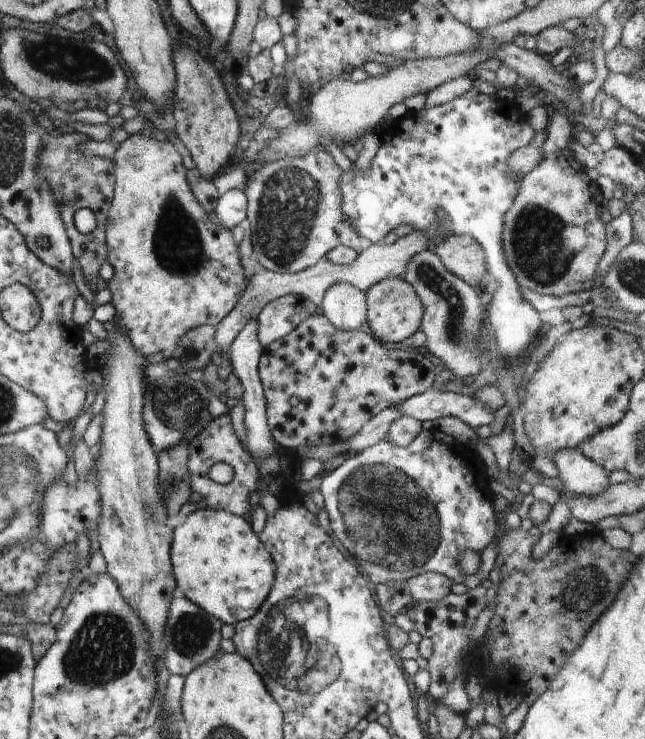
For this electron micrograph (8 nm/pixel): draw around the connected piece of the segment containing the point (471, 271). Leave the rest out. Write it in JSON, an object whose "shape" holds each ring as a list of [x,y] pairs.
{"shape":[[[450,236],[436,245],[432,251],[450,272],[469,286],[479,289],[487,269],[482,246],[472,236]]]}

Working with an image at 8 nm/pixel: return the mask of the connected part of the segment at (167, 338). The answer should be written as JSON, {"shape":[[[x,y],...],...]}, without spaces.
{"shape":[[[139,133],[128,136],[124,142],[116,148],[116,154],[113,159],[115,188],[110,209],[108,210],[107,221],[102,224],[105,230],[105,242],[107,246],[107,262],[114,268],[114,276],[108,283],[108,289],[114,293],[114,299],[111,302],[116,309],[116,317],[120,325],[128,332],[126,336],[134,344],[134,348],[146,358],[147,363],[164,363],[172,355],[175,340],[178,340],[182,334],[198,326],[208,325],[216,327],[238,304],[242,298],[247,281],[245,280],[243,265],[240,260],[239,247],[234,241],[231,230],[223,228],[220,224],[215,224],[208,218],[208,211],[192,194],[188,182],[186,182],[186,169],[182,164],[181,155],[174,147],[172,142],[158,141],[154,135],[140,136]]]}

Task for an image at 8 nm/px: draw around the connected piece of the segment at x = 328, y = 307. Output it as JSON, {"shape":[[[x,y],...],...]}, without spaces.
{"shape":[[[336,282],[326,290],[320,304],[325,318],[338,330],[352,332],[365,328],[368,308],[364,294],[352,284]]]}

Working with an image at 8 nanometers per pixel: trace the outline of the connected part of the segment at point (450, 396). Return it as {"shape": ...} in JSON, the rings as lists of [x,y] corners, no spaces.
{"shape":[[[434,387],[400,402],[396,408],[402,416],[416,418],[420,423],[453,416],[472,429],[492,424],[495,415],[490,406],[484,406],[472,396],[441,392]]]}

